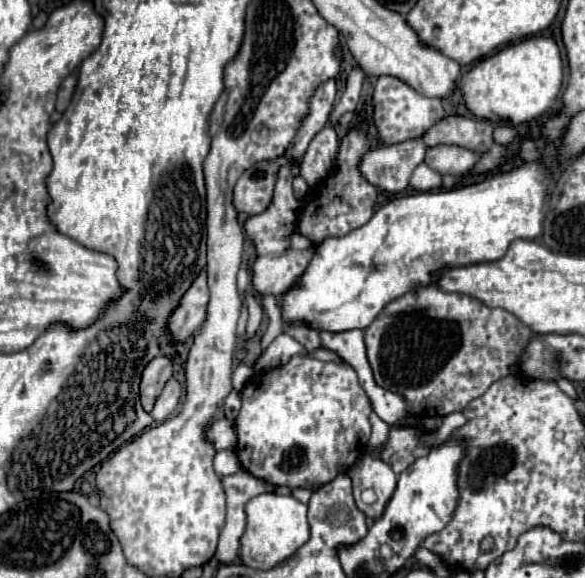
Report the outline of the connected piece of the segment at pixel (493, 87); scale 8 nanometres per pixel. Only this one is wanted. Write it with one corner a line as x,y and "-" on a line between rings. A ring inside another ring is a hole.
533,36
511,44
501,52
483,58
477,66
465,72
461,86
465,104
475,116
493,120
495,114
511,124
531,122
555,106
563,86
563,62
559,46
547,36

